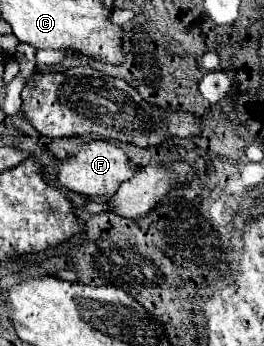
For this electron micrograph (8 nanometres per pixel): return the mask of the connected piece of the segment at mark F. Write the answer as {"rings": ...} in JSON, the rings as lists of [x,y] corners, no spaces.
{"rings":[[[97,140],[97,142],[83,144],[83,148],[77,156],[61,162],[59,184],[65,186],[67,190],[77,192],[77,194],[103,200],[103,196],[111,196],[111,192],[115,192],[119,188],[121,180],[131,180],[131,176],[135,176],[137,168],[139,166],[135,166],[119,146],[115,146],[111,142]]]}

